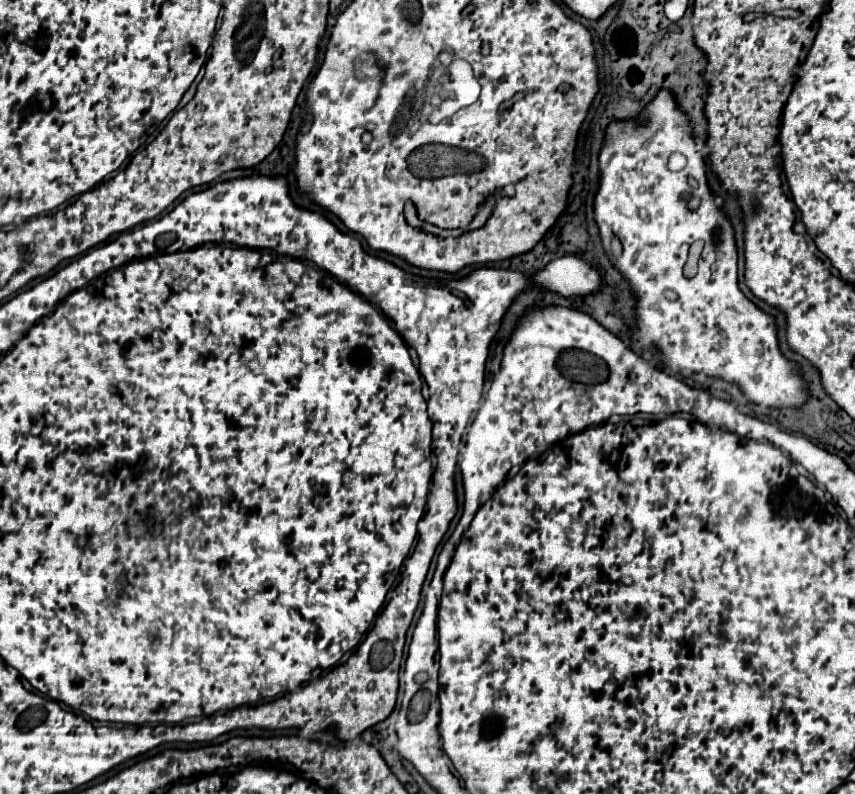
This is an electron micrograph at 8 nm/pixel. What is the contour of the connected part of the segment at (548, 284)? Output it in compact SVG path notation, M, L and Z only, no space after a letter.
M568 255L552 261L534 275L534 283L564 297L588 295L600 287L600 275L582 259Z

